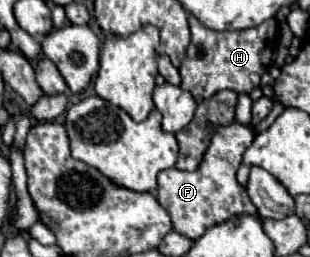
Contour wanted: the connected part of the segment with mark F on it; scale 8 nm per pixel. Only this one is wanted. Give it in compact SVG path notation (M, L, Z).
M273 110L261 124L257 126L243 126L239 122L231 124L231 126L221 126L221 128L213 128L213 138L211 144L205 152L205 158L201 162L201 166L195 172L181 172L177 168L169 168L163 170L157 176L159 188L157 188L157 200L159 204L169 212L171 220L173 220L173 228L177 232L181 232L183 236L189 236L191 240L197 240L205 234L207 228L217 226L225 220L229 220L235 214L255 214L255 208L245 192L243 186L239 186L235 172L241 164L243 152L247 150L247 146L253 142L253 138L263 132L269 122L273 122L283 110Z

